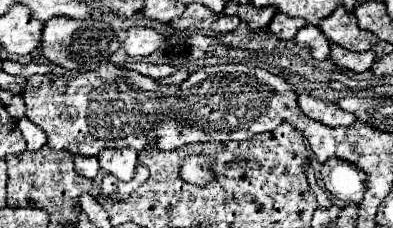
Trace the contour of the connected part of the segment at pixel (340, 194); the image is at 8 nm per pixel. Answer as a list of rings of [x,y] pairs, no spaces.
[[[332,158],[322,166],[320,176],[322,176],[324,188],[336,200],[358,204],[364,198],[366,174],[358,166],[340,158]]]

